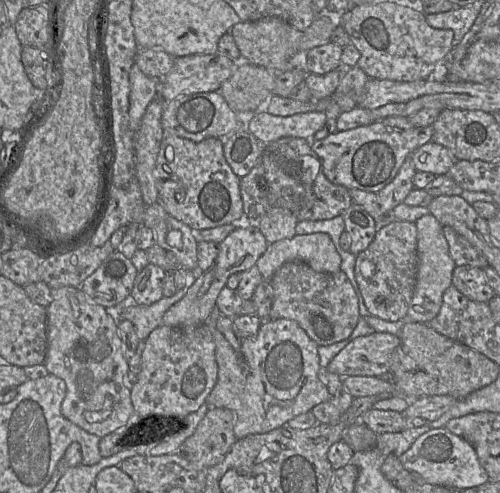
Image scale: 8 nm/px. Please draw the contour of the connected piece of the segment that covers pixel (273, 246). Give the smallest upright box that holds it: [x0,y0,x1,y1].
[256,233,341,281]

